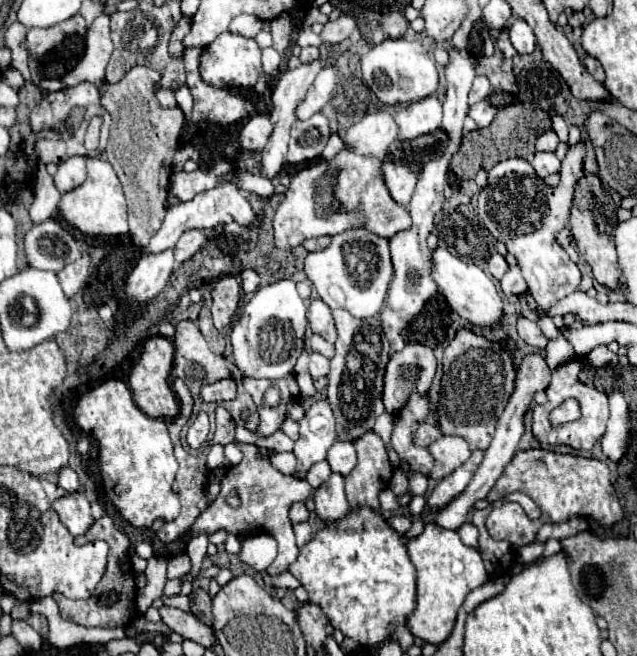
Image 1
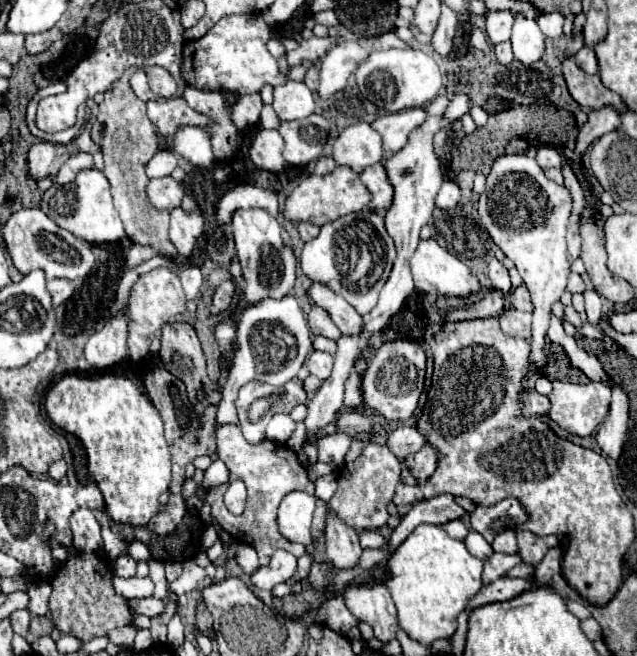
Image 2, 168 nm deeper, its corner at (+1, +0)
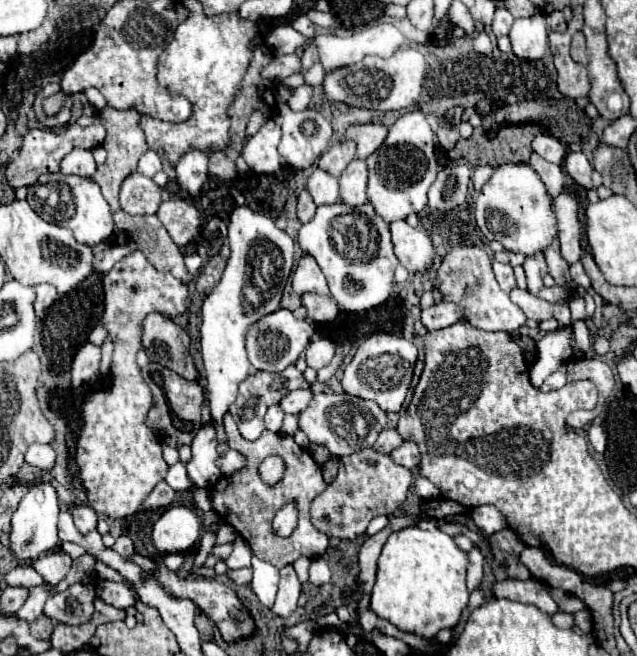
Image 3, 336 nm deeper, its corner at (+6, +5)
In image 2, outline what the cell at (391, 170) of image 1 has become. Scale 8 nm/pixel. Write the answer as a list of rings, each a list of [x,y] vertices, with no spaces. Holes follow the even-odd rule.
[[[375,163],[375,165],[367,167],[367,171],[361,171],[359,177],[363,179],[363,185],[371,193],[369,209],[371,211],[387,211],[387,207],[391,205],[391,199],[393,199],[393,187],[387,181],[385,167],[381,163]]]

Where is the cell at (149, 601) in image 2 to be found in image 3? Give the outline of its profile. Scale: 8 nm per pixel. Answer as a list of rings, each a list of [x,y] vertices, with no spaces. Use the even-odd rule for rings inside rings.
[[[102,580],[102,582],[98,582],[98,586],[96,586],[96,594],[106,602],[106,604],[110,604],[110,606],[116,606],[116,608],[130,608],[130,606],[134,606],[134,602],[136,602],[136,592],[130,588],[130,586],[126,586],[126,584],[122,584],[122,582],[112,582],[112,580]]]

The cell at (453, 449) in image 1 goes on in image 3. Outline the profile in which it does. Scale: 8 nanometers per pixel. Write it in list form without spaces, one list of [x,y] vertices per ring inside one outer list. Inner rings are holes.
[[[412,440],[404,442],[404,444],[402,444],[398,450],[394,450],[390,456],[394,458],[394,462],[398,462],[398,464],[410,468],[410,470],[420,464],[420,450],[418,450],[418,444],[412,442]]]

